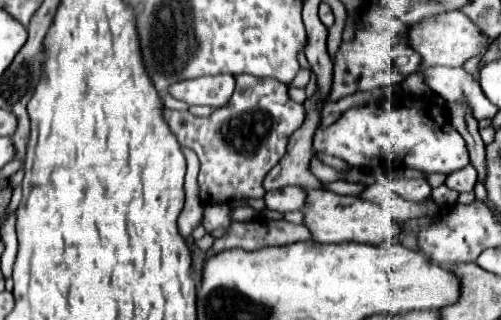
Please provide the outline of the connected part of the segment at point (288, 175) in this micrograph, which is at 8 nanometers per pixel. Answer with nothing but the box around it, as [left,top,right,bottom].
[264,102,322,190]

